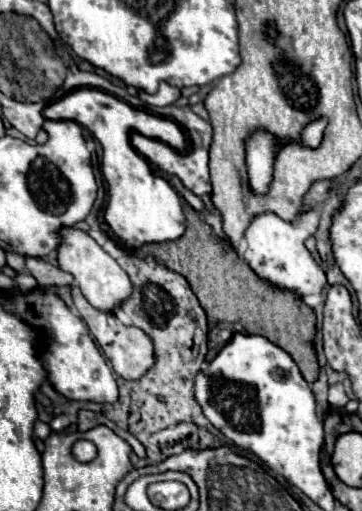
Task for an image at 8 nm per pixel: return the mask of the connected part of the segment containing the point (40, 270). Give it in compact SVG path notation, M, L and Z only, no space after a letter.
M25 258L27 270L37 280L39 288L57 288L57 286L71 286L73 276L63 272L59 266L51 266L41 258Z

